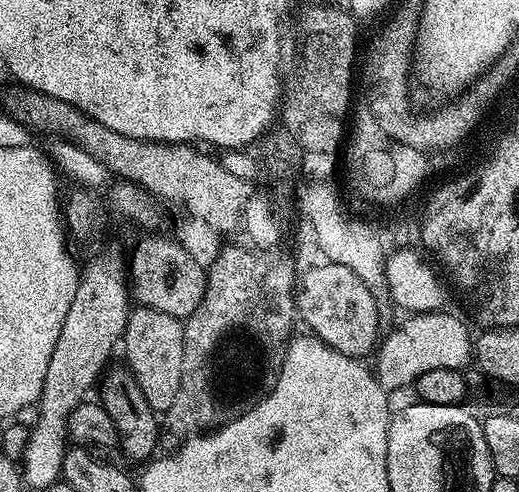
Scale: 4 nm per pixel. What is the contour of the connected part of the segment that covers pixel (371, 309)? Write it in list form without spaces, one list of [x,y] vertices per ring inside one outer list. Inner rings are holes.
[[[324,261],[320,267],[314,267],[307,272],[304,271],[299,278],[297,296],[295,298],[295,308],[299,318],[304,319],[307,327],[318,338],[322,339],[330,347],[336,349],[345,356],[354,358],[365,358],[375,350],[380,339],[378,329],[382,326],[382,320],[378,313],[378,300],[374,292],[364,281],[357,277],[356,273],[346,265],[336,265],[335,263]]]

